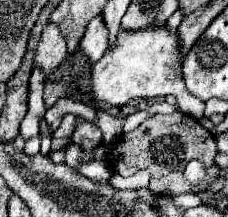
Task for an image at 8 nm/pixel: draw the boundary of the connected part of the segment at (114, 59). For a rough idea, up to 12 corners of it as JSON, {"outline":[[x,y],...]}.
{"outline":[[166,23],[120,29],[92,67],[92,95],[116,107],[174,95],[202,119],[188,93],[180,37]]}

